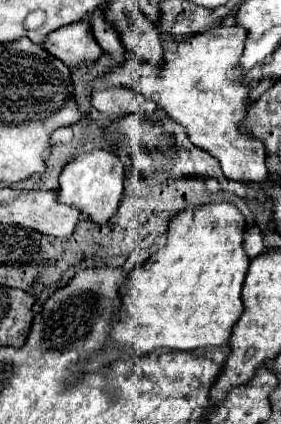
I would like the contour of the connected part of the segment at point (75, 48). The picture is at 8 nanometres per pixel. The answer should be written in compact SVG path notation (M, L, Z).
M88 19L74 25L62 27L56 33L50 33L44 41L44 49L66 65L78 65L82 61L94 61L102 55L102 47L96 43L90 33Z

